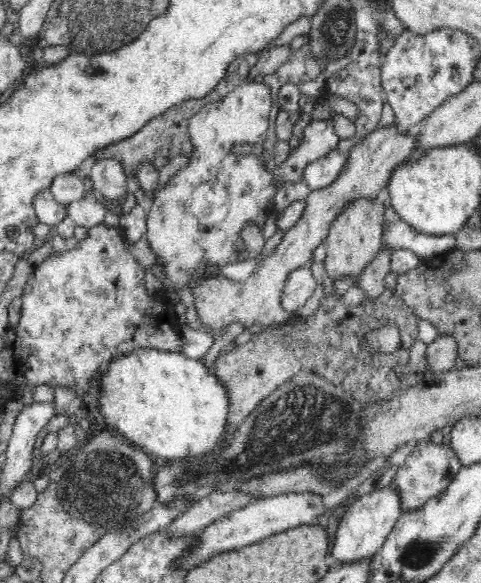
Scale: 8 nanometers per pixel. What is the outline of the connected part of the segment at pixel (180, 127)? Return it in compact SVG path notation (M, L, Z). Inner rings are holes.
M223 82L217 86L217 89L209 96L199 99L187 99L186 101L177 103L171 108L168 108L158 117L152 118L143 128L139 129L133 136L124 137L120 141L103 146L93 153L93 158L89 158L91 162L98 162L101 159L114 159L117 163L122 164L126 176L138 174L139 167L146 160L155 160L155 158L170 158L184 156L184 154L192 154L194 151L194 141L189 136L188 120L197 111L203 108L207 101L218 99L223 92Z

